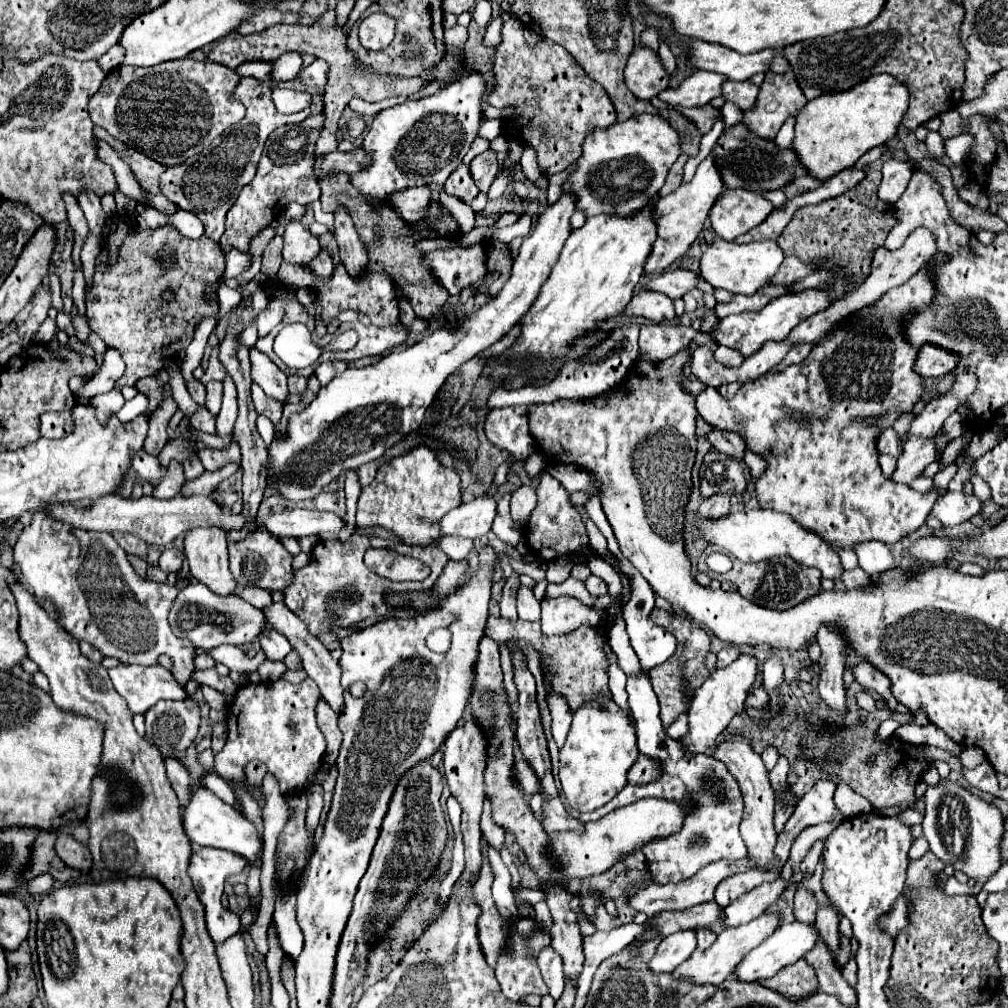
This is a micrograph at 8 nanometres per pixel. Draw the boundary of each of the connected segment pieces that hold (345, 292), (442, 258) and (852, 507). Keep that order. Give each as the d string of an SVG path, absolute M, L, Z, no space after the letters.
M337 264L329 278L317 276L309 266L305 266L305 270L311 274L311 278L315 282L311 292L317 300L317 304L321 306L321 320L325 324L329 324L333 318L337 318L345 310L355 310L355 312L369 316L371 324L378 327L391 326L399 320L399 302L397 302L397 294L393 288L393 280L389 280L389 274L373 272L371 276L369 274L367 276L365 274L349 276L349 272L345 270L345 264Z
M475 244L467 250L453 248L445 252L429 252L425 256L425 264L429 264L431 272L437 276L437 280L441 280L449 294L457 294L465 286L481 280L487 272L483 248L483 244Z
M929 262L905 284L897 286L897 288L891 288L889 292L885 292L877 302L857 310L853 314L853 318L841 322L827 340L821 340L819 344L813 346L813 350L809 352L809 356L799 362L799 364L791 364L787 366L783 372L777 372L777 370L769 370L767 374L747 382L747 384L741 384L741 388L737 390L737 394L727 400L723 398L715 388L705 388L699 396L697 396L697 412L703 416L705 422L709 422L713 428L721 428L721 430L733 430L737 432L745 446L755 452L757 456L761 456L765 462L767 462L767 468L765 472L757 478L755 482L755 498L759 502L759 508L765 508L765 510L777 510L777 512L785 512L785 514L791 514L803 528L807 530L813 530L815 534L819 534L827 544L831 546L837 546L837 548L845 548L845 550L855 550L855 546L867 542L867 540L879 540L883 544L895 544L899 542L901 538L909 536L911 532L915 532L921 524L925 524L925 518L929 516L935 500L937 500L937 492L927 492L927 494L921 494L921 492L915 492L911 486L905 486L905 484L899 484L887 476L883 476L881 468L879 468L879 450L877 450L877 436L879 432L883 432L885 428L891 428L893 422L903 414L903 412L911 412L915 402L921 400L925 388L923 388L923 378L915 372L915 362L917 362L917 354L919 350L905 338L905 332L903 332L903 318L909 316L909 314L917 314L919 310L923 308L931 308L933 306L933 298L937 296L937 284L933 280L933 272L931 272L931 266Z

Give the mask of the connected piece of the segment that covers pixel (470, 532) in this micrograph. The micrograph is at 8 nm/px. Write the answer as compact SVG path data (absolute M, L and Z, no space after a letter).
M477 496L445 514L437 526L443 536L479 538L491 530L497 504L491 496Z

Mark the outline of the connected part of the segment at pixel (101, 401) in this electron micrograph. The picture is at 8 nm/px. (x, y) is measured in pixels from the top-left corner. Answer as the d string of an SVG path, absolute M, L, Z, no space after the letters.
M119 390L98 394L91 400L91 406L97 410L97 418L101 422L105 422L109 414L115 414L123 404L125 404L125 398L123 398L123 394Z

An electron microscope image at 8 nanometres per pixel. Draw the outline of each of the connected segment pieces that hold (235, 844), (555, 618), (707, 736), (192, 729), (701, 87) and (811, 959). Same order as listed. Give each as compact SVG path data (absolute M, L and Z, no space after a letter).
M205 786L191 790L191 798L189 798L187 806L183 808L183 828L191 842L195 842L199 846L213 846L213 848L237 852L237 854L245 856L249 862L253 862L257 858L257 854L261 852L261 840L259 840L255 826L243 814L239 814L229 804L219 800Z
M559 596L555 600L543 600L541 608L543 608L541 614L543 634L547 636L567 634L581 624L599 624L601 620L607 620L603 610L585 606L579 600L567 596Z
M739 654L737 660L733 660L725 668L717 668L705 680L705 684L695 690L695 698L689 708L689 736L681 738L685 748L689 748L689 752L709 752L713 744L717 744L719 734L729 726L731 718L745 710L745 698L753 688L757 668L759 668L759 660L755 656Z
M193 698L159 700L145 712L145 738L159 748L163 756L185 752L197 738L199 706Z
M695 72L679 88L667 88L659 98L671 106L705 106L723 94L723 84L729 78L717 72Z
M821 940L817 942L817 948L805 956L805 960L815 968L815 974L819 978L819 990L825 994L837 996L837 1000L845 1006L857 1004L857 992L847 984L847 980L841 976L841 970L835 966L829 952L825 952L825 944Z

